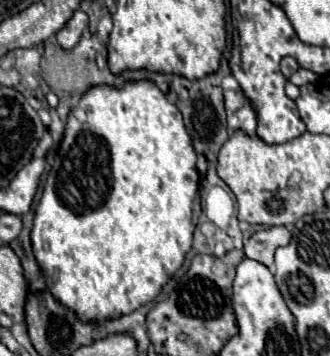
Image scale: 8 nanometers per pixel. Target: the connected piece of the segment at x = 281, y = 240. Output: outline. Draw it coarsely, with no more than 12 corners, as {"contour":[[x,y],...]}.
{"contour":[[286,227],[254,233],[244,243],[244,253],[274,269],[276,247],[288,245]]}

